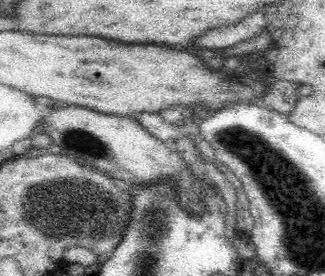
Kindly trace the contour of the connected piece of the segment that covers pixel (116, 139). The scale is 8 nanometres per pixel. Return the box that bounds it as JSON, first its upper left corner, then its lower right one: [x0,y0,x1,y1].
[40,103,214,215]

